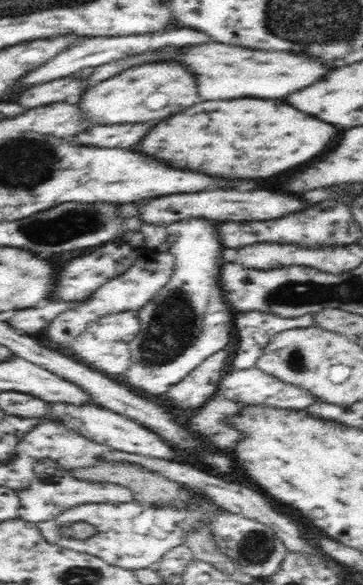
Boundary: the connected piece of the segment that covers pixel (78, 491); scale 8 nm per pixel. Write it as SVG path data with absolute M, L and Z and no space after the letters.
M67 474L54 482L36 480L29 485L28 489L20 491L19 494L18 517L26 519L30 523L50 521L64 509L70 509L70 507L76 507L82 503L126 503L126 501L134 499L134 493L122 485L88 483L88 481L74 479L74 476L70 477Z

